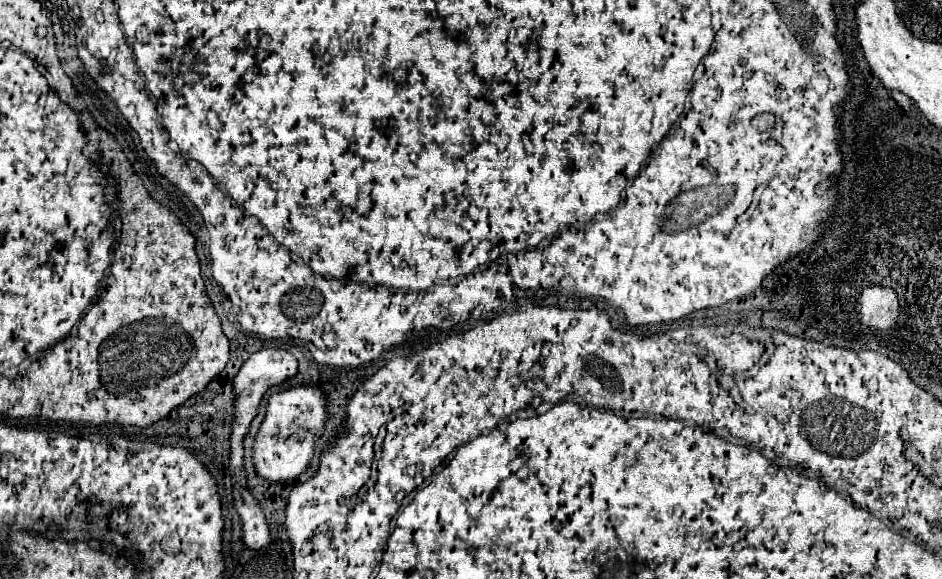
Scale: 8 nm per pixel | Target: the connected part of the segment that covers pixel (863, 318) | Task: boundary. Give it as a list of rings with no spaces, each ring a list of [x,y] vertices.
[[[872,285],[862,289],[858,299],[854,301],[854,311],[858,315],[860,325],[874,327],[880,331],[888,331],[900,321],[900,305],[898,297],[890,287]]]

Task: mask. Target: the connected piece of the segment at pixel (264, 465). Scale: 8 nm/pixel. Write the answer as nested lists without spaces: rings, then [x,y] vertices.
[[[296,385],[274,391],[268,399],[266,417],[254,437],[254,471],[266,481],[296,481],[312,461],[314,443],[326,421],[326,397],[310,385]]]

